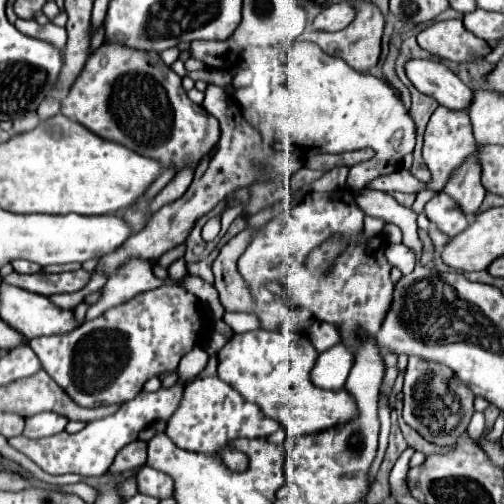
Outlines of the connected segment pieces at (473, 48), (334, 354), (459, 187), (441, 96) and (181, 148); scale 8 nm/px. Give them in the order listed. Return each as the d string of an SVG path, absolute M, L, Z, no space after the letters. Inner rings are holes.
M460 19L436 21L422 29L416 39L418 45L432 55L458 63L482 59L490 53L490 45L466 31Z
M334 345L328 351L318 355L318 361L314 363L314 369L310 371L310 379L316 387L322 389L342 389L346 383L346 377L352 367L352 353L348 353L346 347Z
M468 157L454 173L450 175L450 181L444 185L444 191L454 197L460 205L460 209L466 215L474 215L482 199L486 195L486 189L480 185L480 163L476 157Z
M410 59L406 61L404 69L412 85L420 93L434 97L440 105L448 109L466 109L470 105L472 91L444 63L430 59Z
M102 45L88 57L82 77L74 81L70 93L66 95L66 107L62 99L60 113L82 123L86 129L102 135L108 141L126 145L138 155L156 159L164 169L172 167L176 173L186 167L196 167L198 161L202 161L202 157L206 157L218 143L218 121L214 121L214 117L210 117L202 105L196 105L186 97L182 79L178 79L176 73L164 65L160 55L152 51L128 49L122 45Z

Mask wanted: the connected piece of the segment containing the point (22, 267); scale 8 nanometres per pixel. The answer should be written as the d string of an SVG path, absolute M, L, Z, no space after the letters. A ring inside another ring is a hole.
M16 259L16 261L12 261L12 267L14 267L16 273L38 273L38 271L40 271L40 267L38 267L36 263L26 261L26 259Z

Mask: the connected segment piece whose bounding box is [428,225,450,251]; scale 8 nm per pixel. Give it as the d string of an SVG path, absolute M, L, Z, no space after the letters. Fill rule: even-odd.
M430 225L430 227L428 227L428 235L430 235L430 239L432 239L432 243L434 243L436 251L442 251L444 243L448 243L448 239L450 239L450 237L446 237L442 231L434 229L434 225Z

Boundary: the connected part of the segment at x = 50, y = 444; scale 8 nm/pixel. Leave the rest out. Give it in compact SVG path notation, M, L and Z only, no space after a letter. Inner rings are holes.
M174 385L170 389L160 389L156 393L138 393L132 401L126 401L114 415L90 421L82 431L78 433L56 433L44 439L28 439L24 435L10 437L8 443L30 457L42 471L50 475L76 474L86 477L101 476L108 472L116 453L138 439L138 433L156 419L168 419L172 415L182 399L184 385ZM166 415L166 417L164 417Z

